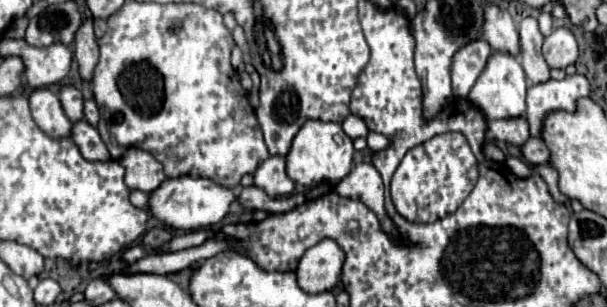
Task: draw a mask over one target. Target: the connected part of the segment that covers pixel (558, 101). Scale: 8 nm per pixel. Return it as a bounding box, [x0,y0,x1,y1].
[526,75,590,135]

